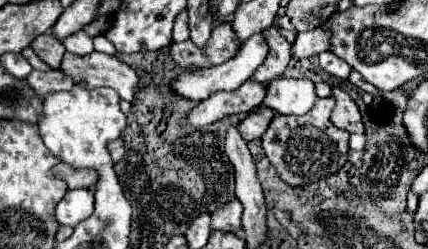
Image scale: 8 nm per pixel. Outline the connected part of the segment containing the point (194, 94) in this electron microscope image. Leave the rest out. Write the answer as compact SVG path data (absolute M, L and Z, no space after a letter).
M258 33L258 35L252 35L248 41L242 43L240 51L236 57L228 59L226 63L222 65L214 65L214 67L202 67L202 69L190 69L190 71L182 71L176 79L172 79L170 87L172 87L172 93L178 95L178 97L184 97L184 99L190 99L194 103L200 103L204 101L210 93L214 91L236 91L246 79L250 79L256 71L258 65L264 63L268 55L268 45L264 41L264 37Z

